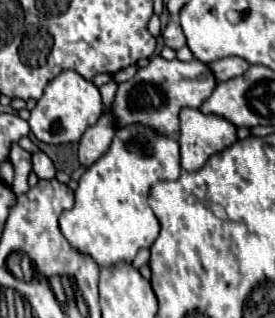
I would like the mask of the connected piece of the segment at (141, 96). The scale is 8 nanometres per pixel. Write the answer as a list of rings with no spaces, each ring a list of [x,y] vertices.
[[[152,56],[150,64],[138,68],[132,80],[118,84],[110,114],[116,128],[124,128],[128,124],[144,124],[146,128],[156,128],[156,132],[164,132],[164,136],[178,138],[178,112],[184,106],[200,108],[200,104],[212,94],[214,86],[216,80],[212,72],[198,60],[182,62],[178,58],[164,60],[162,56]]]

